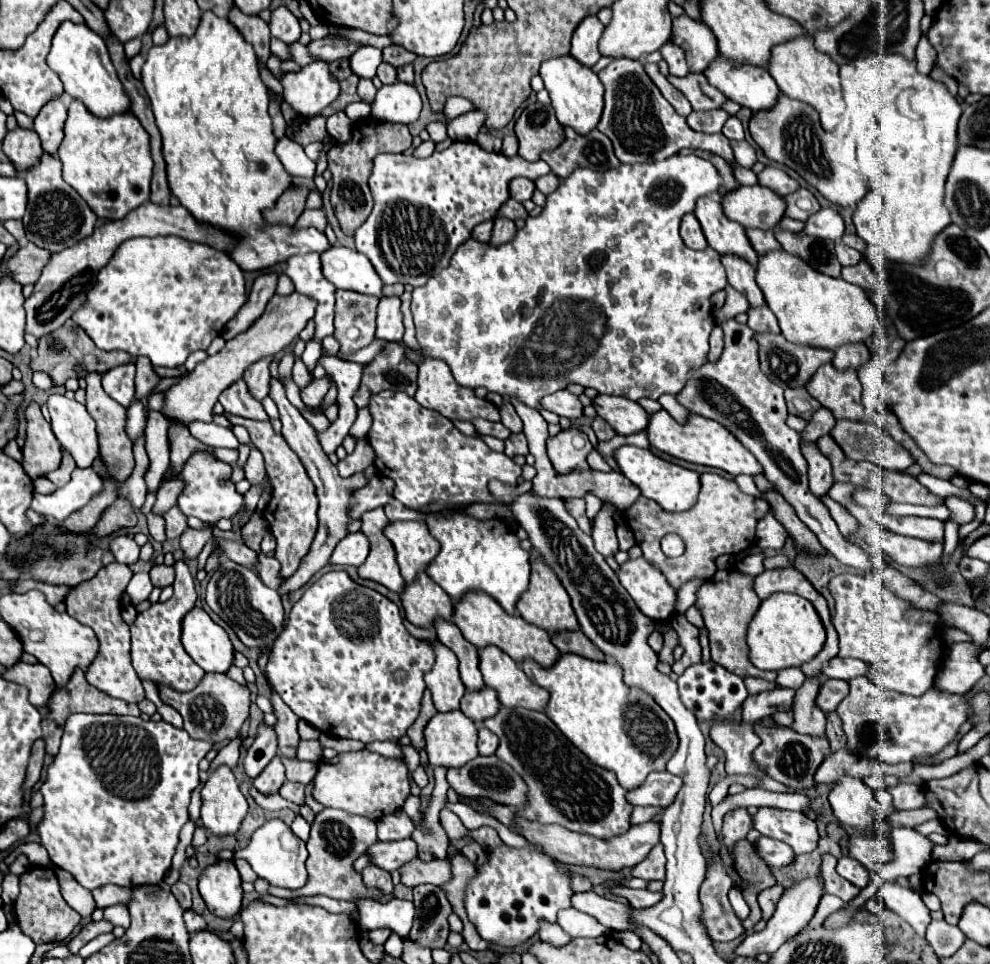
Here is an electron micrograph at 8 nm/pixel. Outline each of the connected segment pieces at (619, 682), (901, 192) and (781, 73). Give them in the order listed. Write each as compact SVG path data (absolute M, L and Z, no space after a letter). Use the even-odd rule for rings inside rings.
M567 653L567 655L561 655L559 661L549 669L535 665L535 661L523 661L521 669L535 685L545 687L549 691L551 699L549 699L545 713L559 727L559 731L579 751L583 751L595 765L609 769L609 771L615 771L619 783L627 791L641 787L643 779L647 779L649 773L665 769L667 761L675 755L675 751L679 747L675 723L649 695L643 695L643 691L635 691L633 687L627 687L623 683L623 673L619 671L617 663L613 663L613 661L601 663L601 661L585 659L581 655Z
M873 53L860 57L855 60L854 92L851 94L850 91L849 98L846 96L847 105L851 107L851 130L855 138L857 136L857 163L869 183L867 195L855 207L853 223L857 235L867 243L865 259L869 259L877 271L883 271L885 261L921 263L931 249L935 235L951 223L949 211L943 205L943 187L951 159L957 151L961 105L941 81L921 75L915 65L915 59L907 59L901 53ZM907 89L911 89L911 105L897 105L899 95Z
M797 37L795 41L787 41L783 45L777 45L771 51L769 73L787 97L799 99L799 101L811 105L819 113L821 125L825 131L835 131L835 127L839 127L841 117L847 107L845 99L843 99L843 91L841 91L839 67L827 55L823 55L821 51L817 51L813 47L811 37Z

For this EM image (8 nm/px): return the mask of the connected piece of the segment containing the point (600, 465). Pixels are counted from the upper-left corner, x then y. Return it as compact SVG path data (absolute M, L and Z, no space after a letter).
M595 449L589 453L587 463L589 463L589 467L591 467L591 469L595 469L595 471L605 471L605 473L607 473L607 471L611 471L609 463L607 463L607 461L605 461L605 459L595 451Z

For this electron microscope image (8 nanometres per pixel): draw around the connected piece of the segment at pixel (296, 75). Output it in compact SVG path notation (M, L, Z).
M313 61L309 65L303 65L299 71L289 71L281 75L281 85L283 85L283 99L291 105L291 109L301 115L303 119L313 119L317 117L327 105L331 105L339 93L341 93L341 83L333 77L329 69L329 61Z

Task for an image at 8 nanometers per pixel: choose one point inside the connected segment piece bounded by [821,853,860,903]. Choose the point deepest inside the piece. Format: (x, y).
(834, 883)

